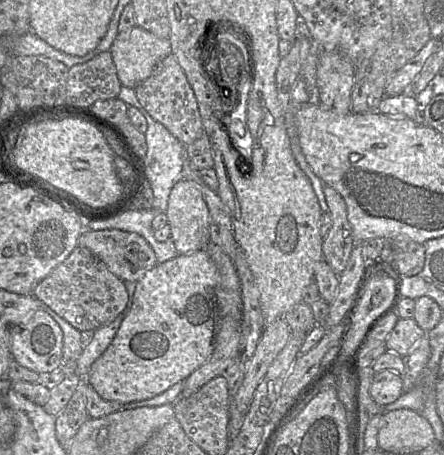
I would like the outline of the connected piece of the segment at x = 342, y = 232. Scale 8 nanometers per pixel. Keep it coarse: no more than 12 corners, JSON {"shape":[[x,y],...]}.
{"shape":[[323,189],[332,226],[323,260],[339,276],[355,241],[343,197]]}

